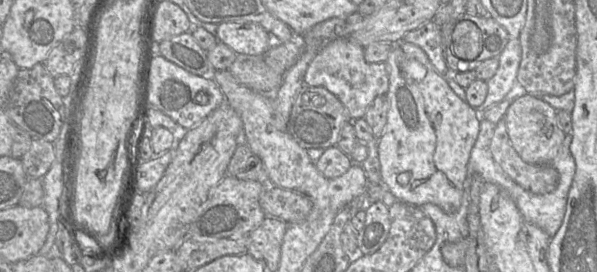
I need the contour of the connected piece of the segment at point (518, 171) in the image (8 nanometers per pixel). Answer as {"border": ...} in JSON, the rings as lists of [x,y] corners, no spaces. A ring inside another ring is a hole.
{"border":[[[504,118],[494,130],[490,149],[502,170],[523,189],[538,195],[553,192],[559,184],[559,173],[551,164],[529,164],[513,148]]]}

